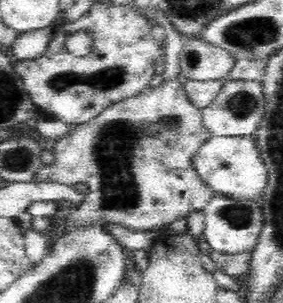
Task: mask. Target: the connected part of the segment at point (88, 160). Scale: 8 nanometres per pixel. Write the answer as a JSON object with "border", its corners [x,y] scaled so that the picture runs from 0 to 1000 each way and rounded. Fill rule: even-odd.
{"border":[[[587,261],[558,287],[516,284],[488,314],[389,343],[332,393],[265,413],[254,436],[212,452],[187,492],[194,528],[141,554],[117,597],[180,591],[251,614],[307,604],[314,637],[272,693],[237,710],[223,752],[304,736],[424,736],[488,762],[580,749],[657,719],[671,696],[714,693],[760,640],[707,597],[675,545],[700,485],[749,449],[714,416],[707,380],[710,360],[678,347],[625,261]]]}

